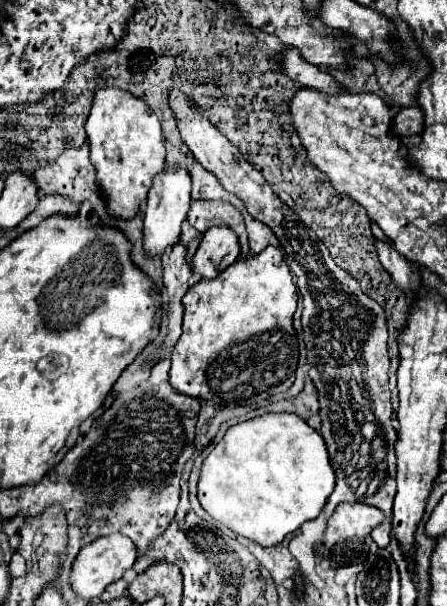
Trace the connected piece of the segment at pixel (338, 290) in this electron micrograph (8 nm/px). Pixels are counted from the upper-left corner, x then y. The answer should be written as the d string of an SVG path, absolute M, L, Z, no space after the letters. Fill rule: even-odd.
M169 91L169 101L171 109L179 121L181 137L191 149L193 157L209 171L213 173L223 189L229 193L237 195L243 203L245 209L249 211L251 217L257 221L263 221L279 239L285 255L287 255L287 265L291 271L297 275L297 287L303 297L303 315L301 315L301 325L303 325L303 339L307 347L307 365L309 365L309 377L319 389L319 415L321 415L321 435L327 443L331 467L335 469L335 489L329 495L323 515L329 519L331 513L335 511L335 505L341 501L359 501L365 505L373 505L385 513L385 523L391 519L391 507L393 507L393 497L397 493L395 485L395 441L397 441L397 431L391 425L391 391L389 391L389 349L387 349L387 319L385 319L385 309L365 295L357 283L355 277L351 277L343 267L339 267L331 255L325 243L315 235L313 229L309 229L269 187L269 183L263 179L263 175L253 169L243 155L239 153L237 147L233 147L203 115L197 113L197 109L187 101L187 97L179 91Z

